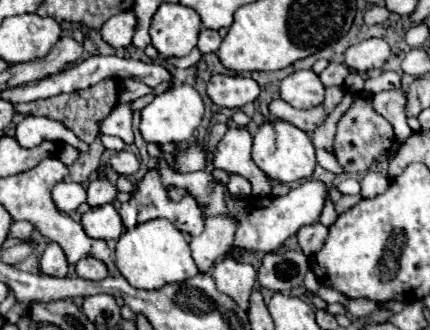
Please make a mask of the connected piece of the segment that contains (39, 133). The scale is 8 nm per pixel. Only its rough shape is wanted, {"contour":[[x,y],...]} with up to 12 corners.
{"contour":[[26,116],[16,126],[22,148],[34,148],[44,140],[68,142],[88,150],[60,122],[44,116]]}

